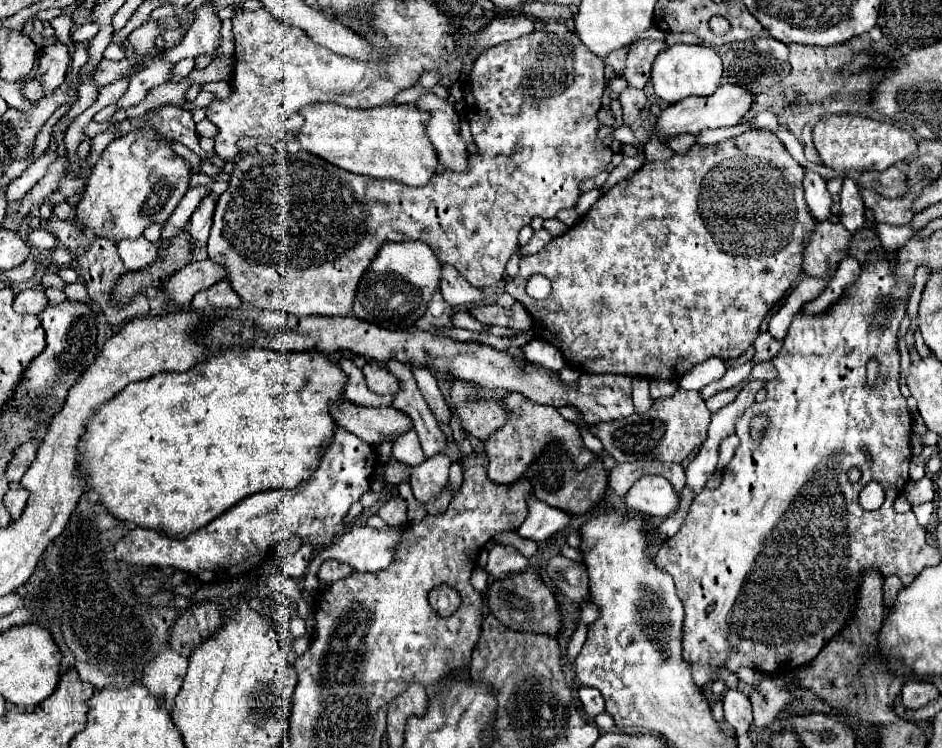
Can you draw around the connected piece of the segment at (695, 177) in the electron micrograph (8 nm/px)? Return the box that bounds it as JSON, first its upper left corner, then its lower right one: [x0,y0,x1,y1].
[505,131,815,381]

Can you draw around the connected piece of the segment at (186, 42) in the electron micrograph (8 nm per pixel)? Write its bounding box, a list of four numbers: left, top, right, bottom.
[161,5,221,63]

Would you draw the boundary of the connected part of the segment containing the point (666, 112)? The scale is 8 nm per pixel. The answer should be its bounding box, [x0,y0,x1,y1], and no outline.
[657,85,753,137]

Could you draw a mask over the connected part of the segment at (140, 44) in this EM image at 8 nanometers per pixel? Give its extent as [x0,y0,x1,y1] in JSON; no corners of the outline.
[129,21,163,61]

